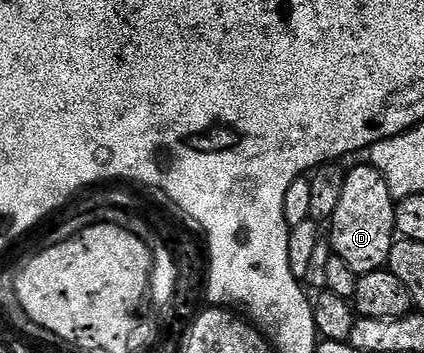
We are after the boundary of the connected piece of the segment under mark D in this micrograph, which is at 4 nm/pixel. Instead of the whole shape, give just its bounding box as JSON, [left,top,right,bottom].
[329,162,397,276]

